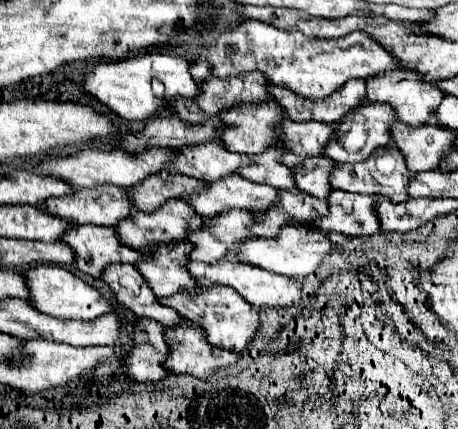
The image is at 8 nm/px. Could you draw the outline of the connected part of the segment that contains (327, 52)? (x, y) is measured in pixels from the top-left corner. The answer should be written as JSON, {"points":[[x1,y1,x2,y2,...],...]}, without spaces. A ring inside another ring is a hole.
{"points":[[246,20,236,30,210,42,206,50,194,56,192,76,200,82,210,78,228,78,242,72,258,70,266,74,272,84,286,86,306,100,322,100,336,92,346,80,370,78,378,72,402,70,404,64,386,52,378,42,370,40,366,32,350,32,338,40,310,40,302,32,284,32,266,22]]}

